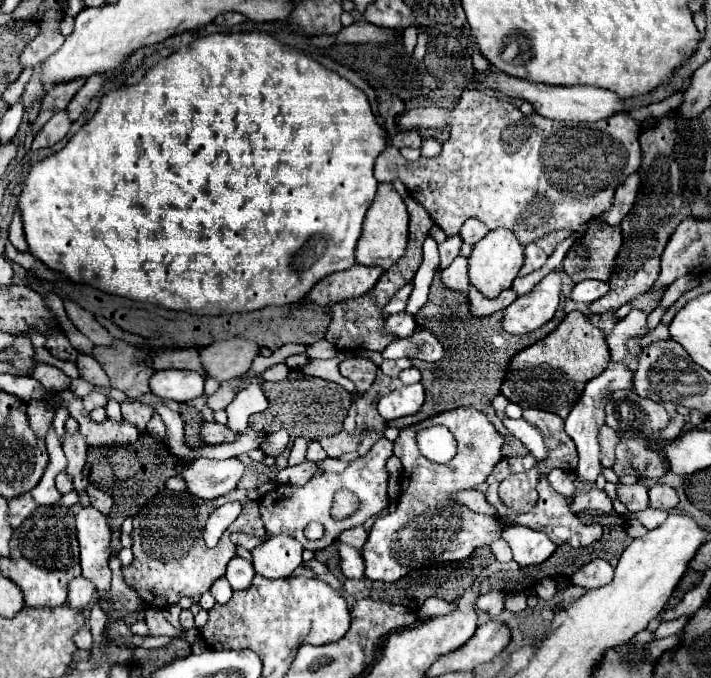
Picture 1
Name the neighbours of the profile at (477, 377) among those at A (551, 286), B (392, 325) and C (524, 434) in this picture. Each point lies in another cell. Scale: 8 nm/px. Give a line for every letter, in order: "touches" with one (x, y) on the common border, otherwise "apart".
A: touches (512, 333)
B: touches (414, 321)
C: touches (514, 435)

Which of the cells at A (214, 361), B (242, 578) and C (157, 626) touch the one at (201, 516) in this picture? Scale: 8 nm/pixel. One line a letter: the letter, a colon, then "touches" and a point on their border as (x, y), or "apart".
A: apart
B: touches (227, 564)
C: touches (154, 607)

